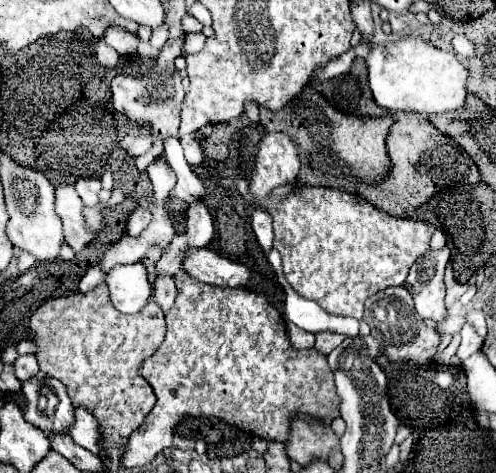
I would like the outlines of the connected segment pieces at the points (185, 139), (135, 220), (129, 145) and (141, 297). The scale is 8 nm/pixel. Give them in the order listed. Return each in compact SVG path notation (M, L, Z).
M196 134L182 136L180 142L182 142L188 164L200 164L202 162L202 150L200 150L200 144L198 144L198 136Z
M136 208L128 214L128 220L126 220L126 228L124 228L124 234L126 236L140 236L140 232L150 224L152 220L152 214L148 210L142 210L142 208Z
M149 132L142 136L125 136L120 145L129 156L140 156L152 148L153 141L148 134Z
M140 262L130 266L114 266L106 276L106 284L110 288L110 300L114 308L124 314L136 314L148 302L150 282L146 268Z

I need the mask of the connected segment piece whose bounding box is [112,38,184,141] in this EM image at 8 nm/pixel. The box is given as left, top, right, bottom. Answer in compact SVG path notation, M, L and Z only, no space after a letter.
M184 38L170 42L162 48L158 60L154 62L154 66L144 74L144 76L130 76L130 74L118 74L112 80L112 106L116 112L124 114L126 118L138 122L140 126L148 128L152 136L166 140L166 138L178 138L178 116L182 110L182 98L184 98L184 90L182 90L182 82L178 78L178 72L174 68L174 60L176 56L180 56L182 52L182 44Z

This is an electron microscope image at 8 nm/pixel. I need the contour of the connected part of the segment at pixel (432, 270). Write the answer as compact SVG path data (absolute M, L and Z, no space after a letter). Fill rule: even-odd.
M450 248L430 250L426 252L412 268L406 278L406 290L414 298L416 312L422 318L444 322L446 306L444 306L444 268L450 260Z

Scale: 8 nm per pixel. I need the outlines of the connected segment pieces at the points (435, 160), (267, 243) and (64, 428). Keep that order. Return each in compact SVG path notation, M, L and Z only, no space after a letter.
M396 112L396 122L392 124L386 136L386 148L390 156L390 172L388 178L378 182L376 186L358 188L362 196L378 206L380 210L398 216L398 218L418 218L418 204L420 204L420 218L422 208L426 208L426 200L432 200L434 192L450 192L450 188L458 184L478 184L480 176L472 158L446 134L438 132L430 120L422 120L414 112Z
M252 210L252 230L256 236L256 242L260 244L262 252L268 254L272 250L272 220L268 214L264 214L264 210Z
M38 372L22 384L22 392L28 402L24 416L30 424L40 428L46 438L50 432L68 434L70 424L74 424L74 406L60 380Z

